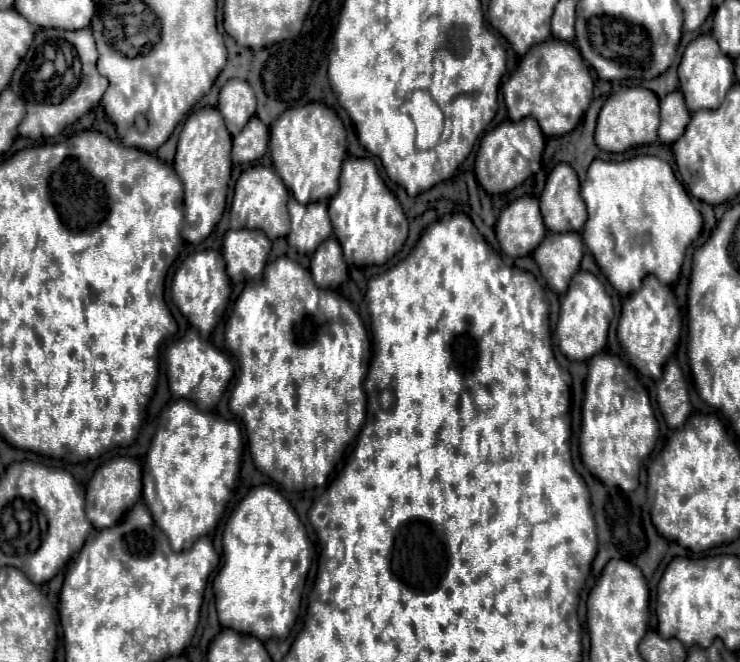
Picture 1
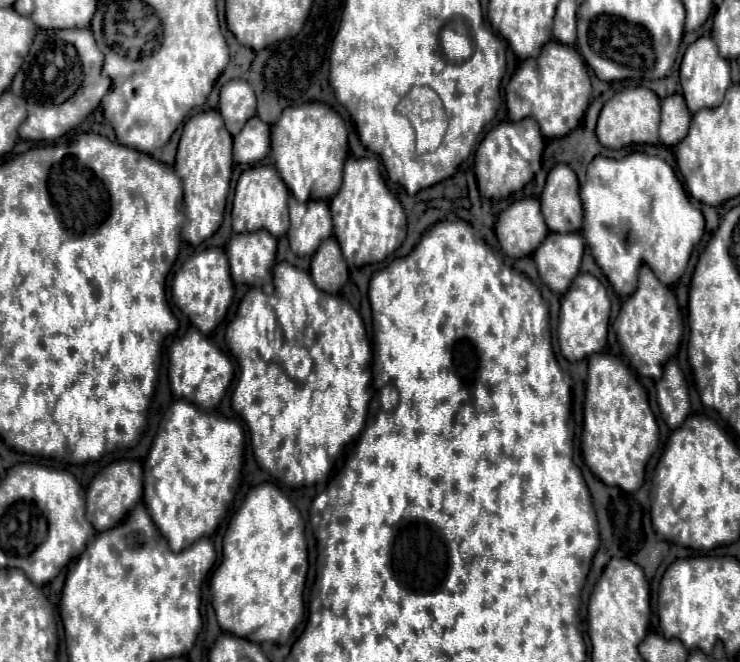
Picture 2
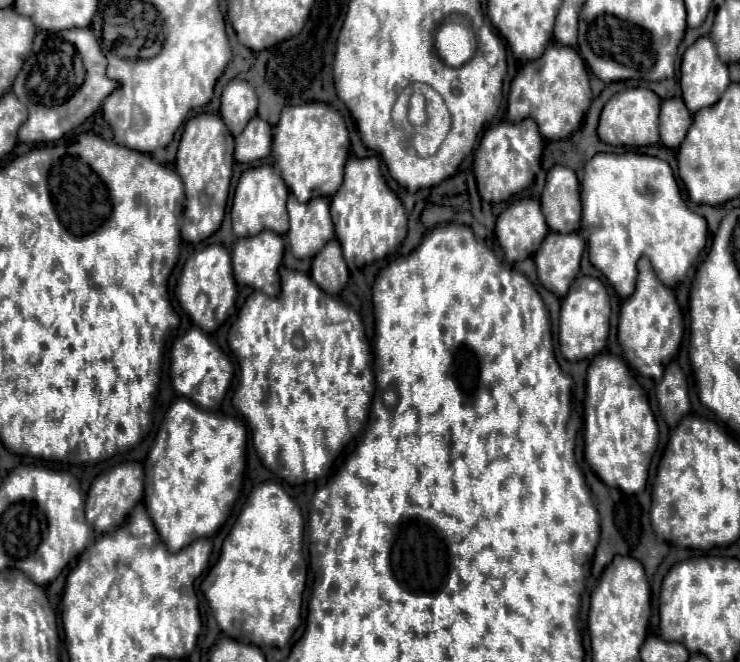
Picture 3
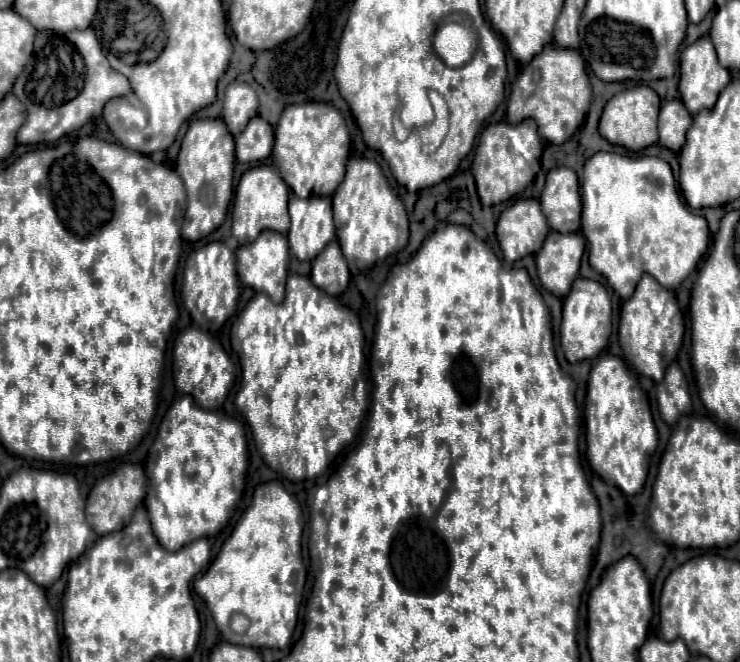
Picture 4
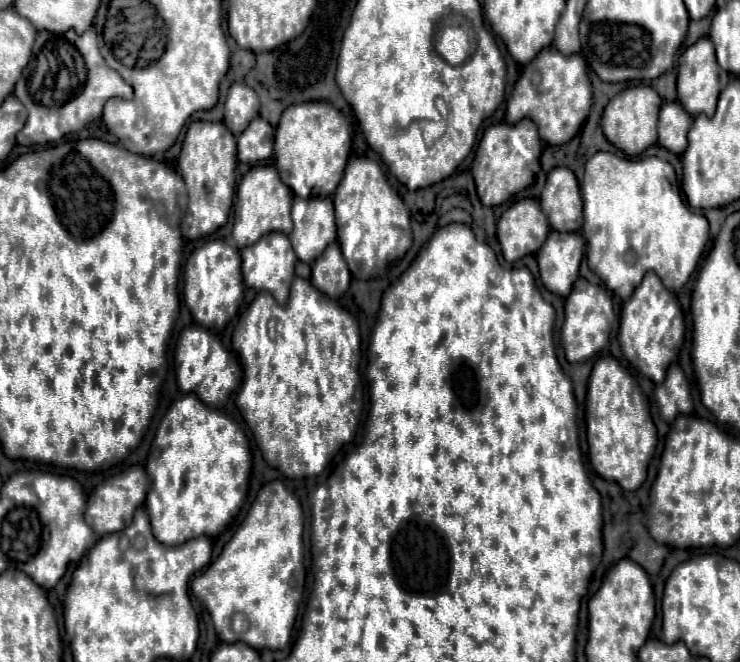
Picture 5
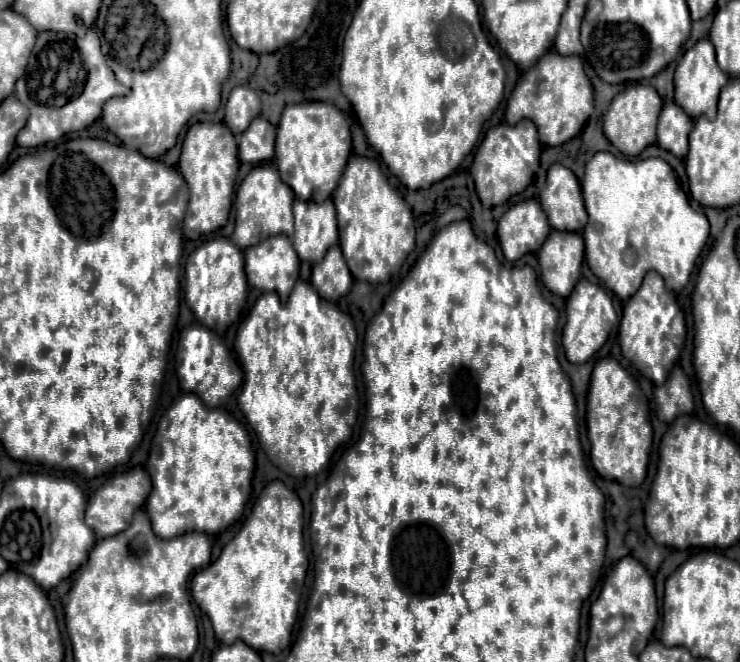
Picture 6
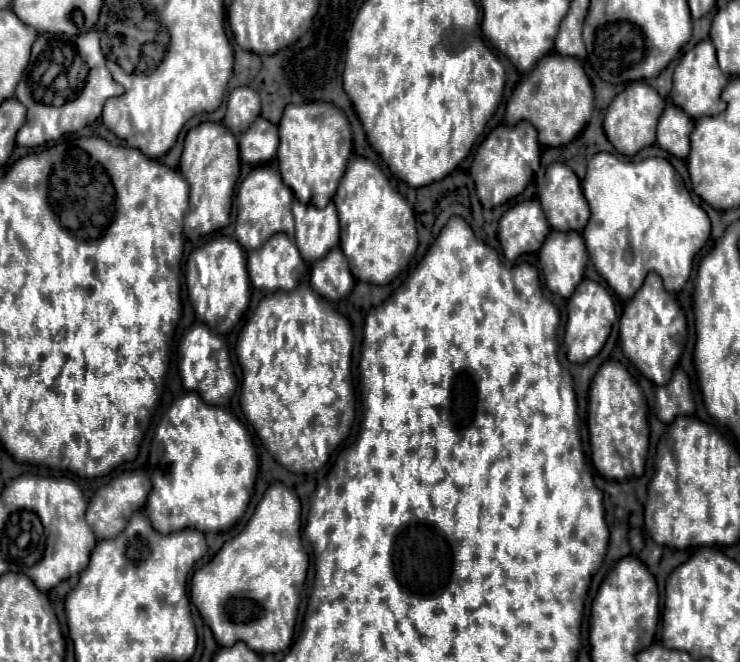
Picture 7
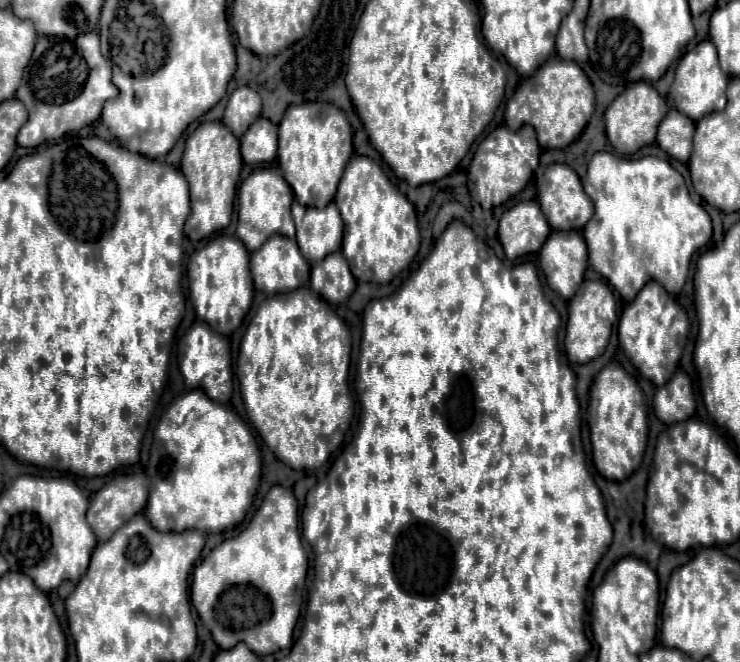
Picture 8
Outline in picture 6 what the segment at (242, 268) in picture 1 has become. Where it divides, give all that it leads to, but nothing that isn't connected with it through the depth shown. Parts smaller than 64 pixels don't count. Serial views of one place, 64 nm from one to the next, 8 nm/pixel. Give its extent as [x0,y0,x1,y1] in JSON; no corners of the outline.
[244,234,300,300]

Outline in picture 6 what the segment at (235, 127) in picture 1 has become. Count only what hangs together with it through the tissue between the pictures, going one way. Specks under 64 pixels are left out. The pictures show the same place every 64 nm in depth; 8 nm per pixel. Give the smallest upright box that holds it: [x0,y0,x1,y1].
[224,86,260,136]

